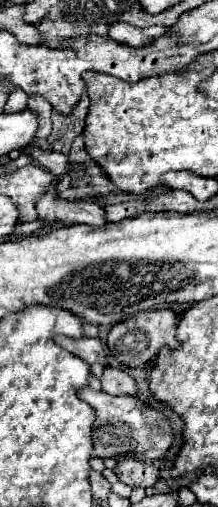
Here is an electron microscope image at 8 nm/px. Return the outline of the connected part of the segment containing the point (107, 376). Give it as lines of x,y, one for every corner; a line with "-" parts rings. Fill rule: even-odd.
105,367
101,375
101,389
109,395
135,395
135,381
125,371

